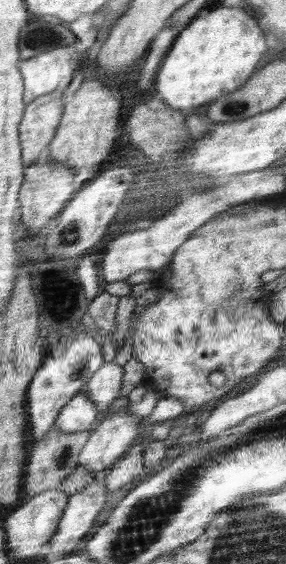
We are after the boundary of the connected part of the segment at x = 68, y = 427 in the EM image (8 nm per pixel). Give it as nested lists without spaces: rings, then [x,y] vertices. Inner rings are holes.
[[[86,393],[75,394],[75,397],[63,407],[63,410],[60,410],[54,429],[64,434],[84,432],[95,422],[96,408],[97,406],[90,402]]]

